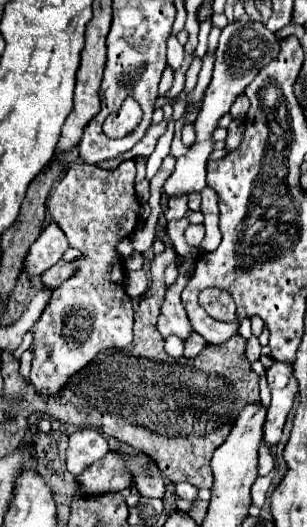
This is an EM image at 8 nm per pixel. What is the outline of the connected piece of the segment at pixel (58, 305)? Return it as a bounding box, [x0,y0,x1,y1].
[30,161,140,395]

